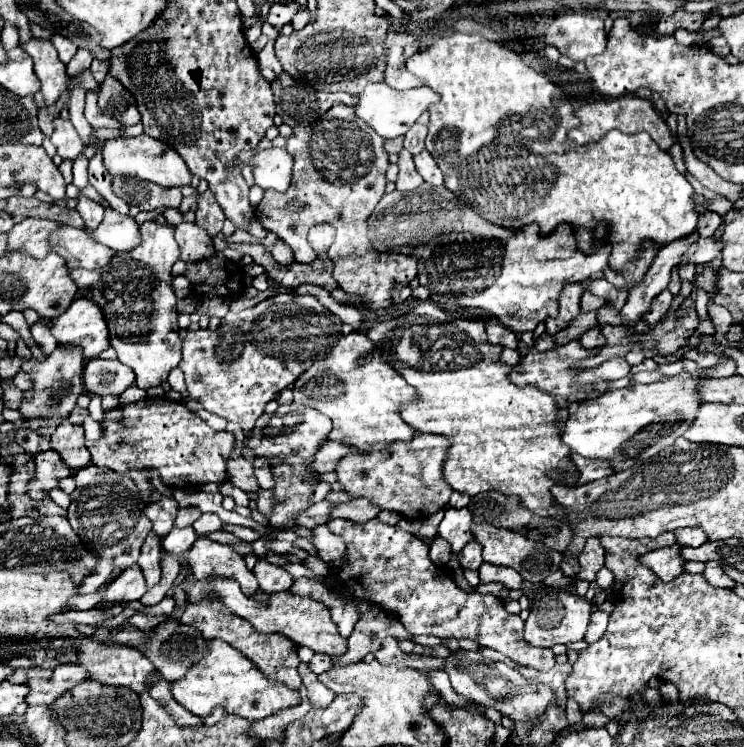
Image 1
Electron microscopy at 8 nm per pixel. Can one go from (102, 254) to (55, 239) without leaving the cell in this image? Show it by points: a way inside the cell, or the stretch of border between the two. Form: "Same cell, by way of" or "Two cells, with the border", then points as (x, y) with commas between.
Same cell, by way of (79, 245)

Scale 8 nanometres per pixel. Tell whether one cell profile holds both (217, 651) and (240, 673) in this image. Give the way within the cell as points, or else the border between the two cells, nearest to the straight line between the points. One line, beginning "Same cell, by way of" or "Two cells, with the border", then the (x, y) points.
Same cell, by way of (229, 662)

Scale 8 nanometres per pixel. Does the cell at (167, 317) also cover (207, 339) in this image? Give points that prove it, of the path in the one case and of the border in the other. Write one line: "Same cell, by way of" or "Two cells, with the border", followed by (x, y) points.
Two cells, with the border (179, 367), (179, 363), (181, 362), (183, 339)

